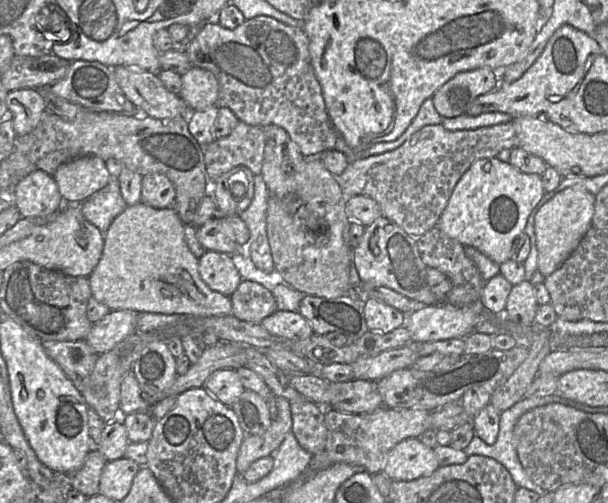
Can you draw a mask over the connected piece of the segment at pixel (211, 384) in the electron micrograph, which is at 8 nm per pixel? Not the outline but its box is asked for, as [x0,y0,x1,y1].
[204,369,245,408]

